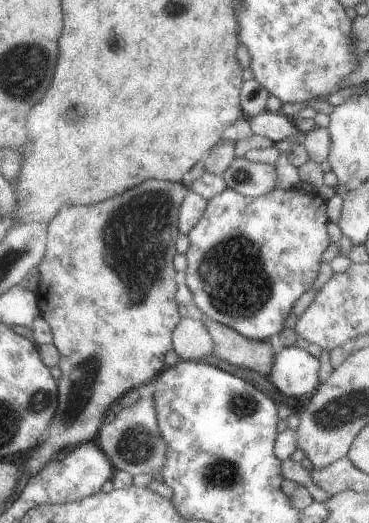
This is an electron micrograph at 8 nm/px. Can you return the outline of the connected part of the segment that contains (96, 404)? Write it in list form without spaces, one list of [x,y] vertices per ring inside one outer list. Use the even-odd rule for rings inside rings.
[[[145,180],[145,182],[141,182],[141,184],[137,184],[137,186],[121,192],[119,196],[115,194],[115,198],[107,198],[107,200],[97,202],[97,204],[63,206],[63,208],[59,210],[59,214],[55,213],[55,216],[48,222],[45,252],[37,265],[40,280],[34,291],[34,295],[37,310],[39,311],[38,316],[47,322],[47,326],[49,326],[52,334],[51,344],[60,354],[59,360],[57,361],[60,376],[56,380],[56,409],[53,418],[46,426],[44,430],[45,434],[39,442],[37,449],[33,450],[31,456],[19,465],[20,474],[22,474],[23,470],[27,470],[27,474],[31,476],[43,465],[46,465],[49,459],[55,458],[54,454],[58,450],[65,447],[73,448],[82,442],[93,440],[106,411],[109,409],[109,404],[118,400],[118,398],[130,388],[150,386],[154,376],[166,367],[163,363],[163,354],[171,348],[171,331],[175,323],[180,319],[177,313],[177,304],[174,299],[176,282],[174,280],[175,270],[172,267],[172,260],[176,255],[174,242],[178,235],[176,214],[186,194],[187,190],[185,190],[180,182],[175,184],[174,182],[161,182],[161,180]]]

